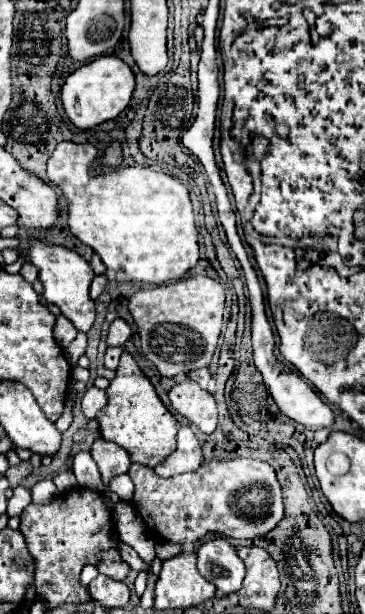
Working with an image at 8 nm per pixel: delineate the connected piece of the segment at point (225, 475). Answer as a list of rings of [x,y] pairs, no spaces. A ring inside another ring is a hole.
[[[212,459],[202,463],[194,473],[182,473],[170,479],[162,479],[154,469],[138,463],[130,465],[128,475],[136,485],[132,499],[136,511],[144,517],[152,533],[170,543],[196,543],[208,533],[222,533],[234,539],[254,539],[272,531],[284,517],[284,499],[276,473],[268,463],[258,459]],[[254,483],[270,489],[270,505],[230,503]]]

